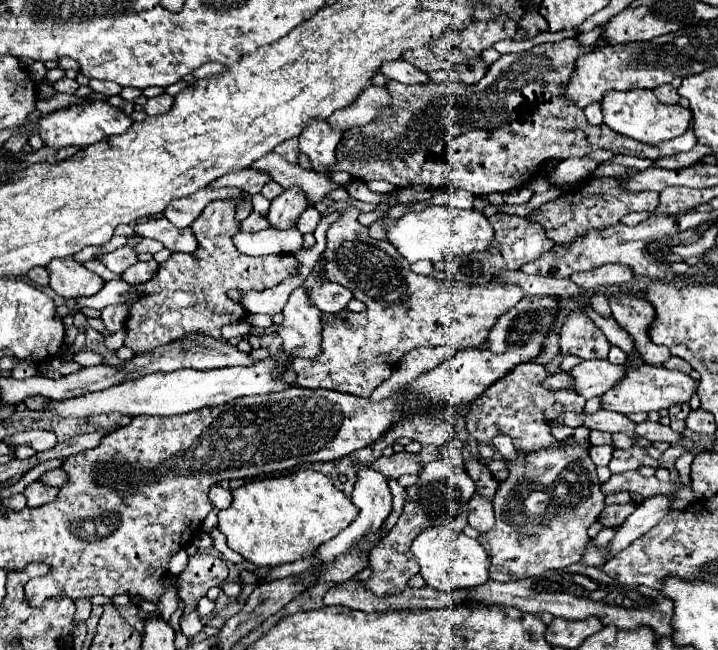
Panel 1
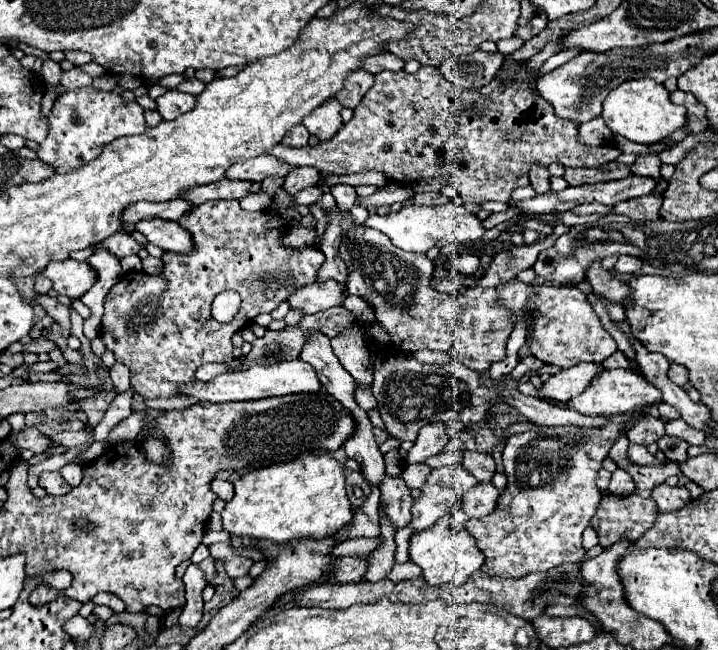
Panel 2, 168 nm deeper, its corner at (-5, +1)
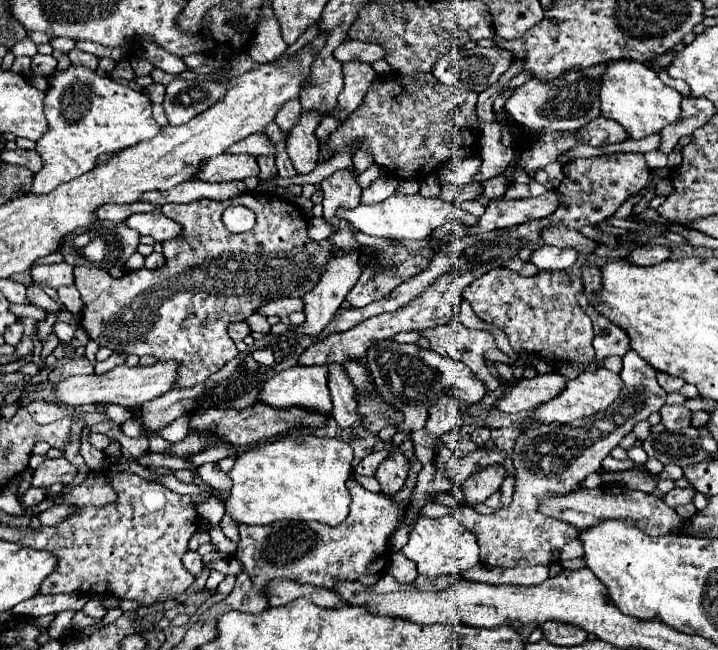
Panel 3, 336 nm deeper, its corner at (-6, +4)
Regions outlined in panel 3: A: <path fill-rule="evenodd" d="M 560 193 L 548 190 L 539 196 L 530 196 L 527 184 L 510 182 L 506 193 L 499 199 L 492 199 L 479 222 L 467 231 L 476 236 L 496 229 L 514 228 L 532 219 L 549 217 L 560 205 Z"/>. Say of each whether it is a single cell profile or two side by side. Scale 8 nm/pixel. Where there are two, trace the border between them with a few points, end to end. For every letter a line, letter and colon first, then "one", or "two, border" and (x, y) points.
A: two, border (529, 196), (517, 199), (501, 198)

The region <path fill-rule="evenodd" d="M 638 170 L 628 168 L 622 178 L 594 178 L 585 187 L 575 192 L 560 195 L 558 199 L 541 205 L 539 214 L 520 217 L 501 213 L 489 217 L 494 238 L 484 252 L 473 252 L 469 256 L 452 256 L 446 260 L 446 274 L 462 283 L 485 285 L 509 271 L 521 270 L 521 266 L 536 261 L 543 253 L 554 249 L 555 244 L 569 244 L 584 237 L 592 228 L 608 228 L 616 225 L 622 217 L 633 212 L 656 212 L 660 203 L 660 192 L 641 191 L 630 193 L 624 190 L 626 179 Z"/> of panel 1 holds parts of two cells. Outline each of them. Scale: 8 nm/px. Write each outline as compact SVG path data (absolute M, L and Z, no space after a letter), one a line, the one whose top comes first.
M634 167L628 168L622 178L594 178L588 180L585 187L575 192L560 195L558 199L541 205L539 214L528 215L530 221L535 221L545 229L546 237L556 244L569 244L576 241L578 237L584 237L592 228L608 228L616 225L622 217L633 212L642 213L656 212L660 203L660 192L641 191L630 193L624 190L623 184L626 179L635 175L638 170Z
M501 213L489 217L493 227L494 238L484 252L473 252L469 256L452 256L446 260L446 274L462 283L485 285L494 278L502 277L509 271L521 270L521 266L536 261L543 253L554 249L555 242L546 237L545 229L535 221L526 217Z

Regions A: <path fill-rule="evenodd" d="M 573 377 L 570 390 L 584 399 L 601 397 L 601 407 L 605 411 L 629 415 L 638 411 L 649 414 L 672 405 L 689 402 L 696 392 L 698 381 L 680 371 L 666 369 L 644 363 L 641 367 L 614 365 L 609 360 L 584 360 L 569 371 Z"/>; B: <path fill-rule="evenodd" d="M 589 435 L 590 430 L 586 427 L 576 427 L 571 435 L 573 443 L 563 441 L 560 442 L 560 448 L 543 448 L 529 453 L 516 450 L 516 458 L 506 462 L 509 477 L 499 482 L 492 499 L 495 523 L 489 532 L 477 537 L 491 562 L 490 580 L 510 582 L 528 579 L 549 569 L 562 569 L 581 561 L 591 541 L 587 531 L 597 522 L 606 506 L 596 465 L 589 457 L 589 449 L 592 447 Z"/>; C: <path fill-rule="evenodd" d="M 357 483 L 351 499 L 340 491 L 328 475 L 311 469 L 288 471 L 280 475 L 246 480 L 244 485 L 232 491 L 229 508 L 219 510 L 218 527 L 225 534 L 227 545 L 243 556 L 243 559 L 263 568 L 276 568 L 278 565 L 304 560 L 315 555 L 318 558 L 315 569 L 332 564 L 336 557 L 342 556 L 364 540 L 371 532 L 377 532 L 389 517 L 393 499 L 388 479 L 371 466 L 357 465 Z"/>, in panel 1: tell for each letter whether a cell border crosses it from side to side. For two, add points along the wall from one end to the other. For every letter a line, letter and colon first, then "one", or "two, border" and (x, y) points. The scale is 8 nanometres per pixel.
A: two, border (626, 366), (622, 377), (599, 396)
B: one
C: two, border (350, 499), (357, 509), (356, 516), (348, 525), (325, 541), (314, 554)

